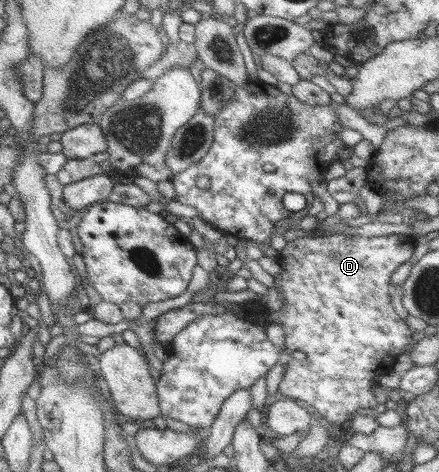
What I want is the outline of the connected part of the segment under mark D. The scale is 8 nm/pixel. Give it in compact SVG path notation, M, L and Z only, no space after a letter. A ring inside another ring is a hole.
M318 233L313 237L296 237L285 242L277 251L276 259L280 264L279 273L274 277L276 288L281 292L284 303L280 310L264 313L264 310L251 308L230 309L213 303L189 303L184 307L172 309L156 317L155 340L164 349L172 347L172 341L183 328L187 328L193 320L205 314L222 314L231 312L246 321L252 321L266 329L277 322L282 326L285 340L286 369L279 384L277 396L292 399L306 405L317 416L326 418L332 425L345 424L352 412L360 408L378 406L372 393L372 386L378 385L382 375L393 368L397 356L404 348L413 345L413 332L410 331L406 320L402 320L390 303L392 285L390 276L414 254L414 243L396 233L385 236L364 237L360 235L345 235L344 233Z

